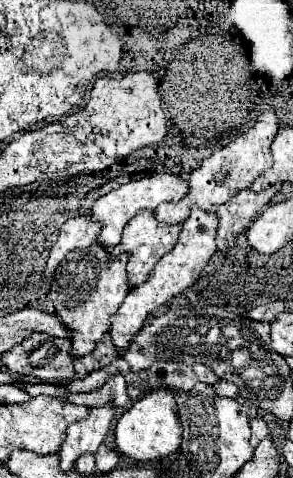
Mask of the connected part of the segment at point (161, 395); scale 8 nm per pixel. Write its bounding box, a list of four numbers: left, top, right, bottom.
[115,390,181,460]

